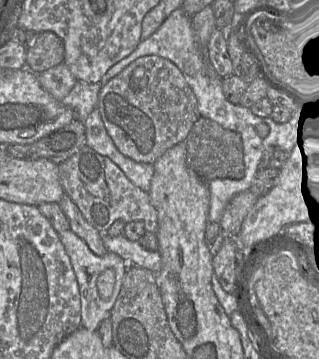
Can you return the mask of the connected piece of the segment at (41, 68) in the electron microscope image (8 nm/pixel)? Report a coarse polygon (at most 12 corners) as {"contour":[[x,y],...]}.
{"contour":[[51,31],[36,33],[25,68],[39,74],[63,62],[64,45]]}

